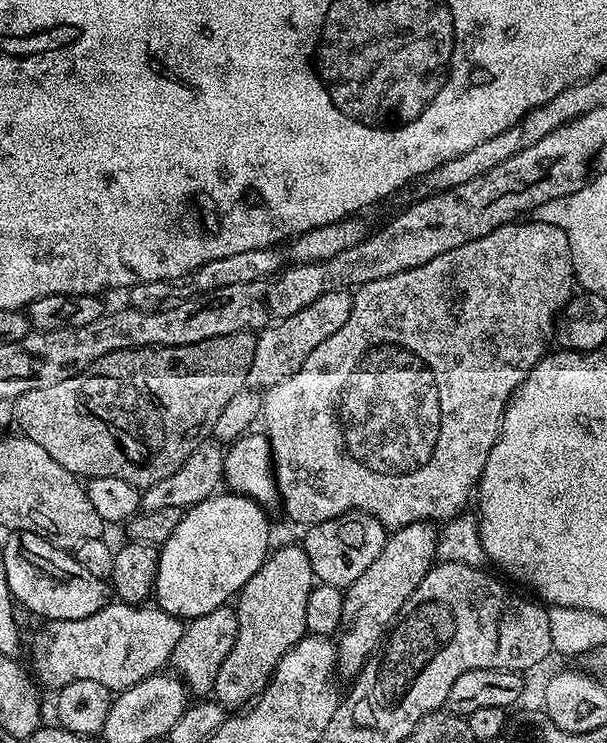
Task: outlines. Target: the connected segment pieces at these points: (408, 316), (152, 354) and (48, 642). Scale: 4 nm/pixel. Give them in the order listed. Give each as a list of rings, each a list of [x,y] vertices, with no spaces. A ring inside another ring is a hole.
[[[524,223],[504,224],[486,234],[486,238],[466,242],[466,246],[458,246],[458,250],[446,250],[446,254],[430,258],[426,266],[414,266],[414,270],[406,270],[390,278],[378,278],[355,289],[350,318],[346,318],[342,330],[330,334],[330,338],[326,338],[326,342],[322,342],[322,346],[302,362],[299,370],[286,378],[286,382],[278,382],[263,393],[262,432],[272,447],[272,471],[276,477],[278,504],[284,507],[285,514],[294,523],[311,526],[347,512],[365,512],[378,518],[385,529],[395,530],[436,520],[447,522],[469,507],[468,499],[471,496],[473,499],[477,491],[486,458],[490,458],[490,450],[500,433],[506,406],[536,363],[549,351],[548,339],[551,336],[553,339],[554,325],[574,296],[572,255],[564,231],[549,224]]]
[[[239,332],[218,338],[206,338],[202,342],[194,342],[186,346],[127,348],[111,352],[98,358],[98,362],[94,362],[86,370],[77,372],[76,375],[66,378],[62,382],[54,382],[54,386],[42,386],[42,390],[30,390],[18,397],[14,402],[15,427],[20,427],[17,429],[26,438],[30,438],[30,442],[38,442],[38,446],[42,446],[42,450],[46,450],[46,454],[50,454],[50,458],[54,458],[54,462],[58,462],[58,466],[66,466],[66,470],[70,470],[70,474],[74,474],[78,478],[93,480],[109,476],[110,478],[122,478],[122,482],[130,482],[130,486],[141,490],[149,488],[154,486],[154,482],[162,482],[162,478],[170,478],[170,474],[174,474],[174,470],[178,470],[178,466],[182,466],[182,462],[186,462],[186,458],[190,458],[190,454],[194,454],[197,446],[205,443],[212,436],[214,422],[218,422],[226,402],[230,402],[230,398],[234,398],[234,394],[245,391],[250,374],[250,362],[254,362],[255,345],[256,336],[253,333]]]
[[[109,602],[98,614],[90,614],[90,618],[47,621],[32,640],[31,671],[35,679],[51,690],[79,680],[102,682],[107,688],[123,690],[147,676],[157,675],[163,669],[160,667],[171,661],[174,646],[178,646],[178,638],[184,633],[185,621],[158,606],[148,607]]]

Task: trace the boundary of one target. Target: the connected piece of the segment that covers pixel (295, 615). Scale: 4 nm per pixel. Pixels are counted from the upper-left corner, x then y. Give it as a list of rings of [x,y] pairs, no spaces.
[[[288,544],[271,553],[264,564],[246,582],[246,586],[238,594],[234,607],[238,618],[238,634],[234,638],[234,646],[230,646],[230,654],[226,654],[226,662],[222,662],[222,670],[218,670],[218,678],[214,689],[216,703],[226,710],[244,710],[264,692],[265,686],[272,681],[280,659],[308,632],[306,626],[306,598],[314,586],[314,577],[310,558],[303,547]]]

